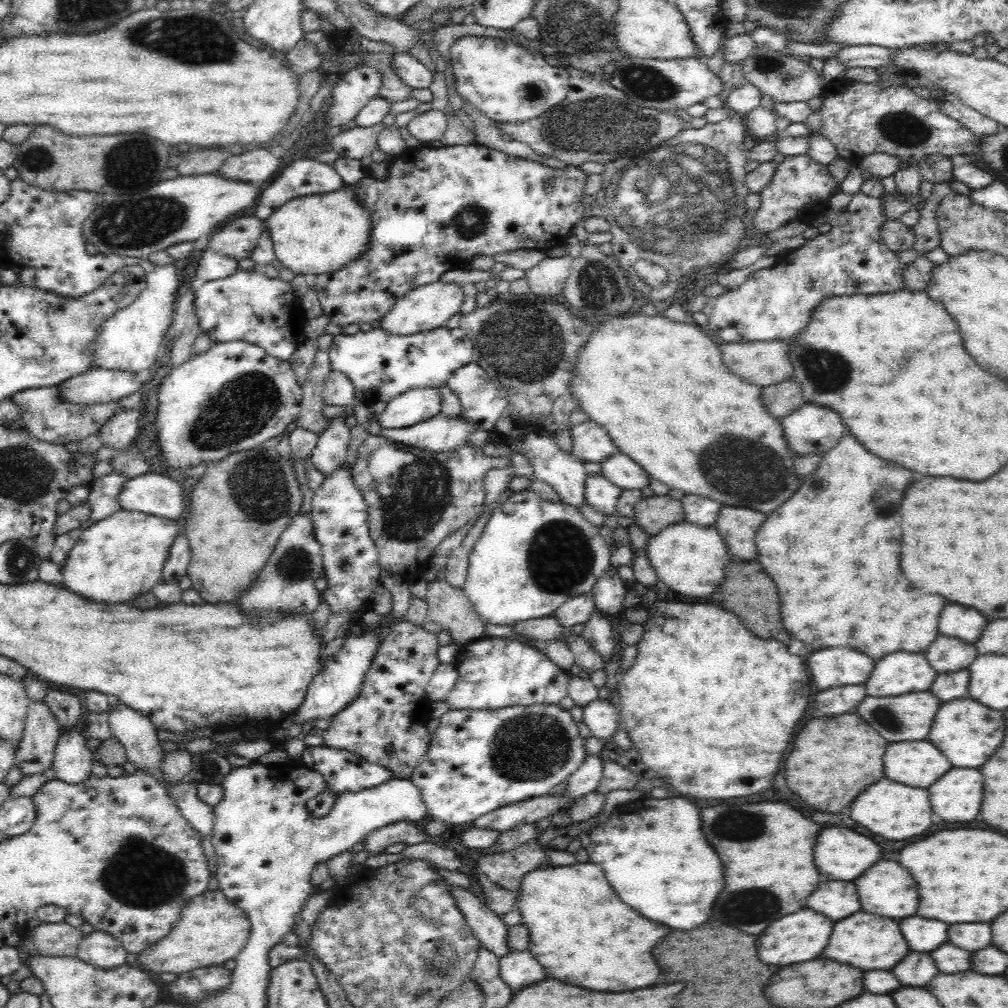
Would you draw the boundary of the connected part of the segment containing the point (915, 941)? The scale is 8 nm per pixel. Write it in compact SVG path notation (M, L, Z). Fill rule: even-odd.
M910 916L900 920L900 930L904 940L914 952L932 952L946 942L946 924L940 920L924 920L920 916Z

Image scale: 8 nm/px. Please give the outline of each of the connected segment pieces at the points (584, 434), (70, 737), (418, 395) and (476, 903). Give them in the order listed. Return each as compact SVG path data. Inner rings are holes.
M594 421L572 425L569 430L572 437L570 453L582 462L600 463L616 450L608 433Z
M82 727L74 728L59 738L52 767L55 779L73 785L92 778L93 756L86 743Z
M414 388L388 402L378 421L384 429L408 428L440 415L441 405L438 390Z
M448 885L448 891L481 944L498 957L510 953L508 945L504 943L509 928L504 924L503 918L482 904L468 888Z

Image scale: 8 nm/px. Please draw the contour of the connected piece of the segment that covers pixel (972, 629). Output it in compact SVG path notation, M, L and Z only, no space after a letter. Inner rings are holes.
M948 604L948 606L944 606L944 610L940 614L938 632L942 636L957 638L972 644L980 638L980 632L986 626L987 621L972 608Z

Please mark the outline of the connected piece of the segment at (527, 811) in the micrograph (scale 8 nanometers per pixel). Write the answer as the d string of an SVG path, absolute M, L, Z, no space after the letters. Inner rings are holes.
M540 796L500 806L488 814L479 816L473 824L476 827L497 830L499 833L506 832L518 828L521 824L537 823L555 812L566 812L572 803L556 796Z

